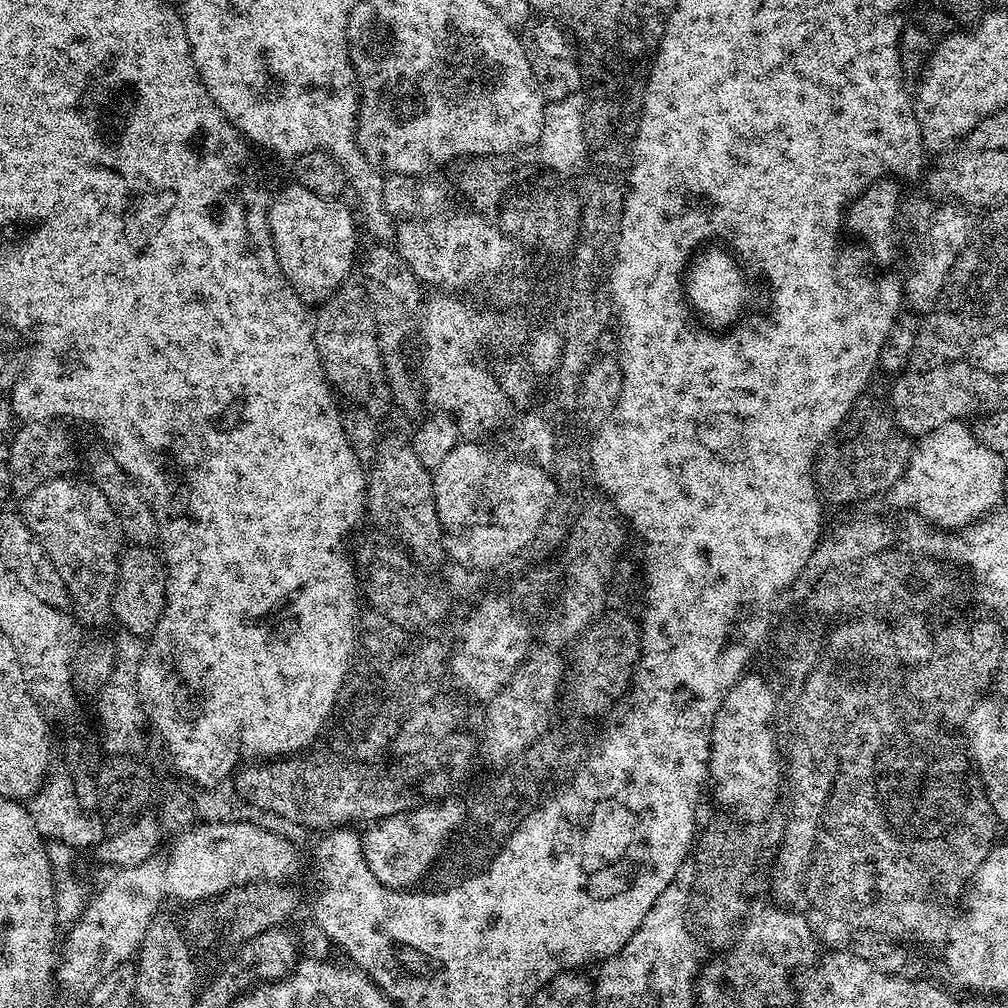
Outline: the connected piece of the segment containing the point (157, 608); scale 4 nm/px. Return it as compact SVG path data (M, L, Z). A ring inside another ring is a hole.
M128 546L120 557L116 589L112 595L112 615L125 632L147 638L158 626L166 606L166 578L161 553L152 546Z

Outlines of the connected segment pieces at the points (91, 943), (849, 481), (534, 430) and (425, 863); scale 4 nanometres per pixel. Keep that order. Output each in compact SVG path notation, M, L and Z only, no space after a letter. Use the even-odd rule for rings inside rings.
M200 822L181 831L177 835L180 837L169 846L168 852L157 851L140 866L113 871L113 876L89 899L84 913L67 929L68 937L65 940L63 937L54 973L59 991L61 988L72 996L87 997L88 993L94 990L94 986L98 986L98 982L102 982L102 978L110 974L110 970L129 963L139 953L140 944L146 938L146 930L150 930L153 920L161 915L160 903L163 900L203 902L213 896L222 895L229 888L242 888L247 884L261 882L282 884L291 881L291 876L300 868L300 852L286 837L264 827L251 823Z
M865 394L854 402L854 406L848 411L838 430L834 430L832 437L820 447L820 453L816 456L814 479L821 497L829 505L856 504L859 500L870 499L871 496L883 497L892 491L898 478L902 478L908 459L912 456L913 441L897 428L891 411L870 397L871 395Z
M520 416L514 420L509 432L501 431L492 438L497 440L456 444L442 458L442 466L434 469L432 478L447 559L453 564L475 568L481 574L500 568L518 550L534 542L556 493L553 425L540 416Z
M453 794L444 800L437 800L434 804L423 804L409 812L373 820L363 829L366 866L370 866L370 874L374 874L374 878L378 878L382 886L397 890L412 890L419 885L416 883L431 868L433 871L446 845L453 839L454 834L459 833L468 814L468 804L460 801L458 797L459 795Z

